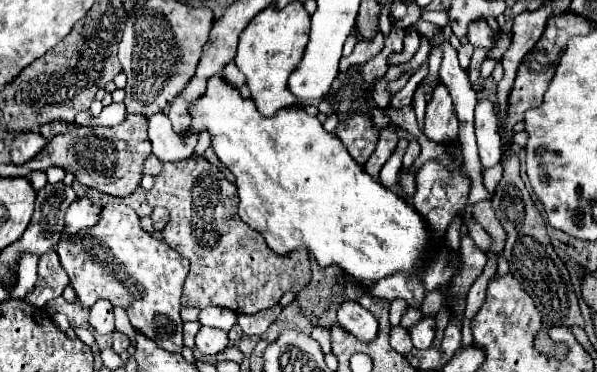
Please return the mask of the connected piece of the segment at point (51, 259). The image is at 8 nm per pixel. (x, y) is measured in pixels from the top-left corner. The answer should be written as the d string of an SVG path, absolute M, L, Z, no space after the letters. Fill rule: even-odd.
M49 250L39 258L39 268L37 268L37 282L33 290L25 296L25 300L37 308L43 308L49 300L61 296L65 286L69 284L69 278L65 270L61 268L59 256L55 250Z

